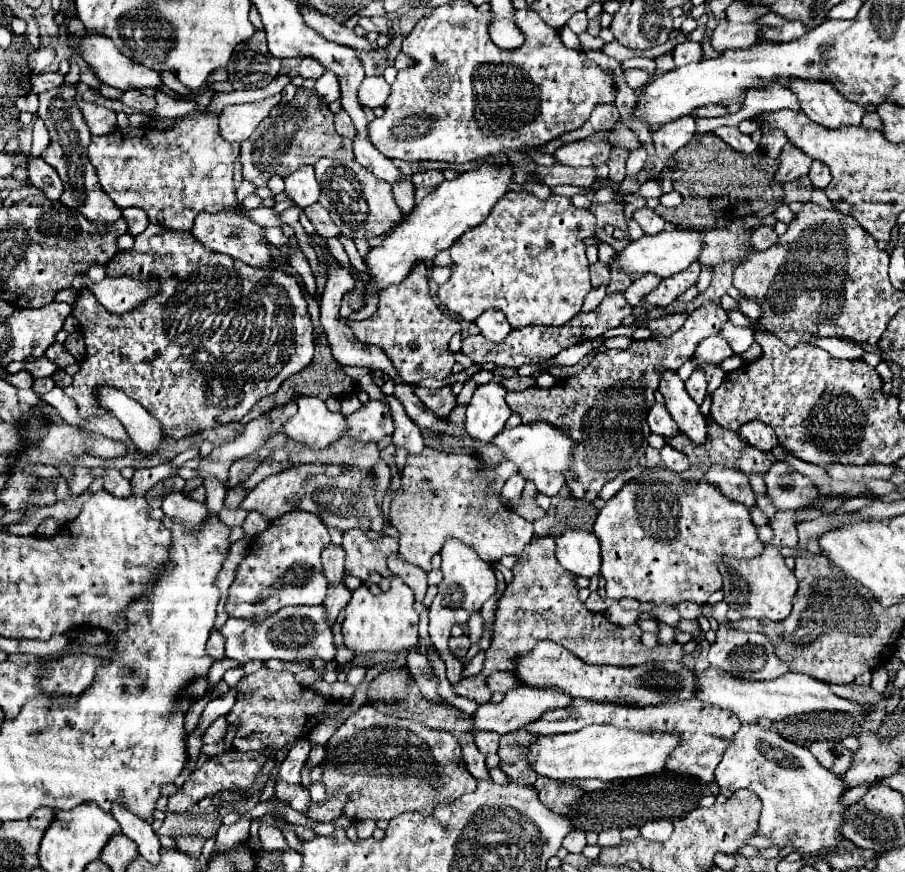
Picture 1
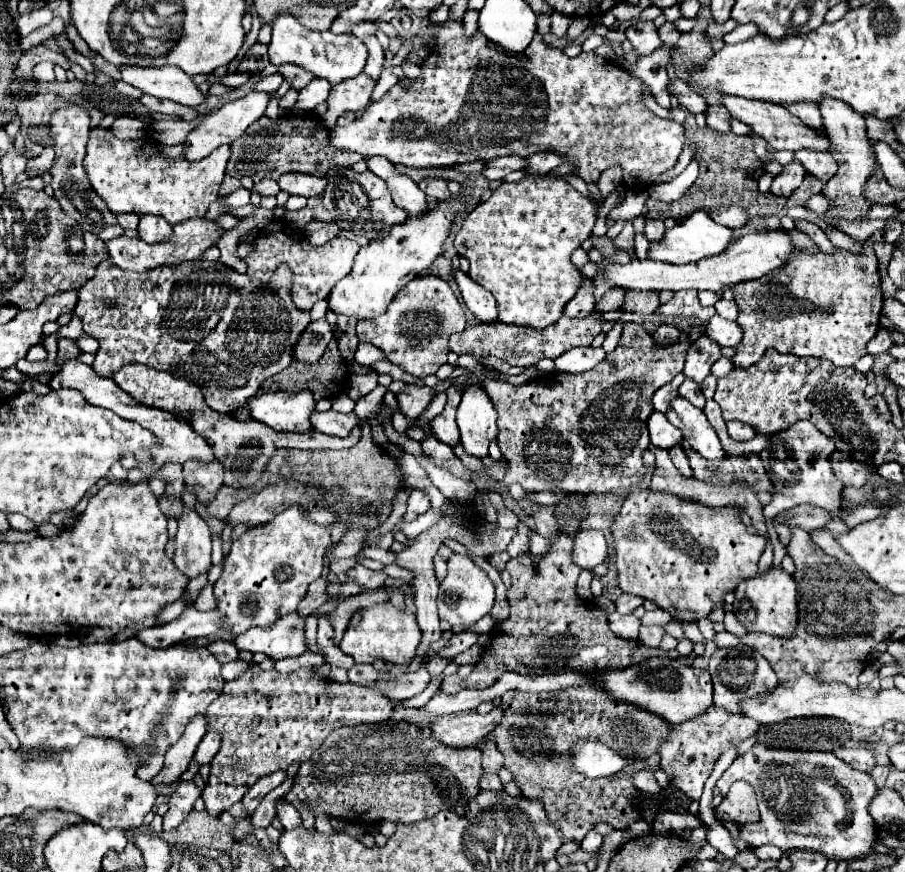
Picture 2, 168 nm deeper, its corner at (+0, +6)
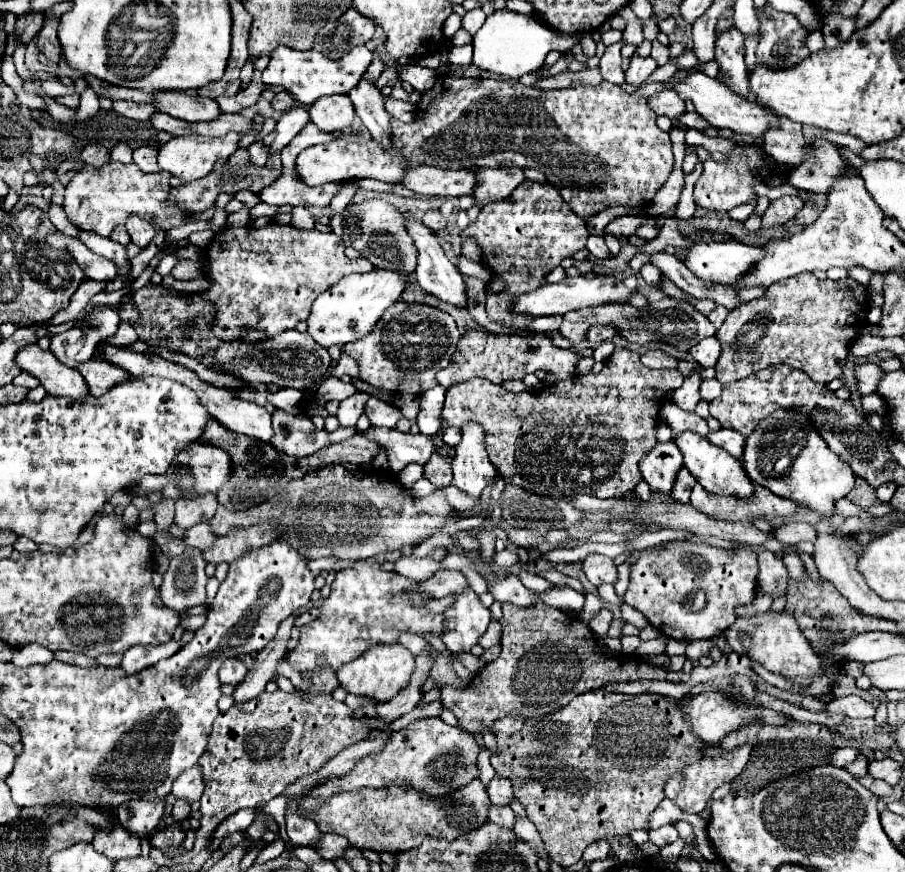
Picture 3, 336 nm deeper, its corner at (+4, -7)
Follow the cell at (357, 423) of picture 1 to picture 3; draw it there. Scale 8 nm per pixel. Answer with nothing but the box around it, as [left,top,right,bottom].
[269,410,327,458]

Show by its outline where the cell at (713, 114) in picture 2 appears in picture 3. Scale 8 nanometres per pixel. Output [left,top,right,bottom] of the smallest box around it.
[679,112,709,130]

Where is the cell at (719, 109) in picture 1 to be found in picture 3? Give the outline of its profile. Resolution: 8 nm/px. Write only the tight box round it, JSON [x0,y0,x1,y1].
[647,90,685,118]

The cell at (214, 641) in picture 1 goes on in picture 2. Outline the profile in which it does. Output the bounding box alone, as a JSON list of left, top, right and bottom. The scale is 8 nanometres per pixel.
[207,639,237,663]

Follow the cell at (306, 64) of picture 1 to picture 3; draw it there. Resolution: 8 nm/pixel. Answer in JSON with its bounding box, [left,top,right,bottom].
[271,92,293,112]

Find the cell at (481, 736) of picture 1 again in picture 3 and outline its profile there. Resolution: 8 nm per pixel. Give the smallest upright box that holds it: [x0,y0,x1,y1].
[487,778,515,806]

